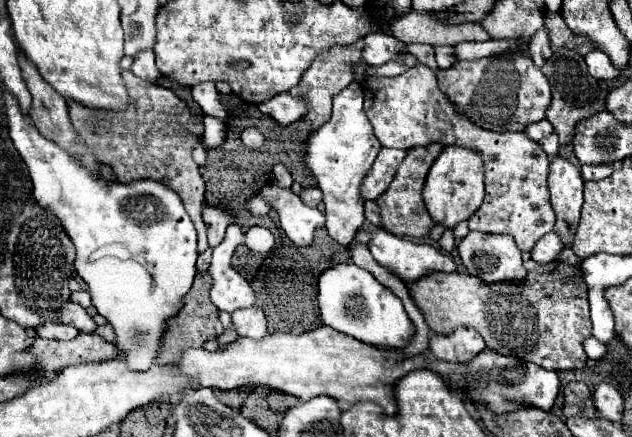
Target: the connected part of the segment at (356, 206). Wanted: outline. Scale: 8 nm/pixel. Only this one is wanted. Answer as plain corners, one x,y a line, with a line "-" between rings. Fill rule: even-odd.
359,82
349,84
343,92
333,98
331,118
313,130
305,140
305,166
317,178
319,188
323,190
325,204
325,228
333,240
341,246
349,246
363,224
363,198
359,194
359,186
373,166
377,154
381,150
379,140
373,134
373,126
369,124
363,110
363,88

